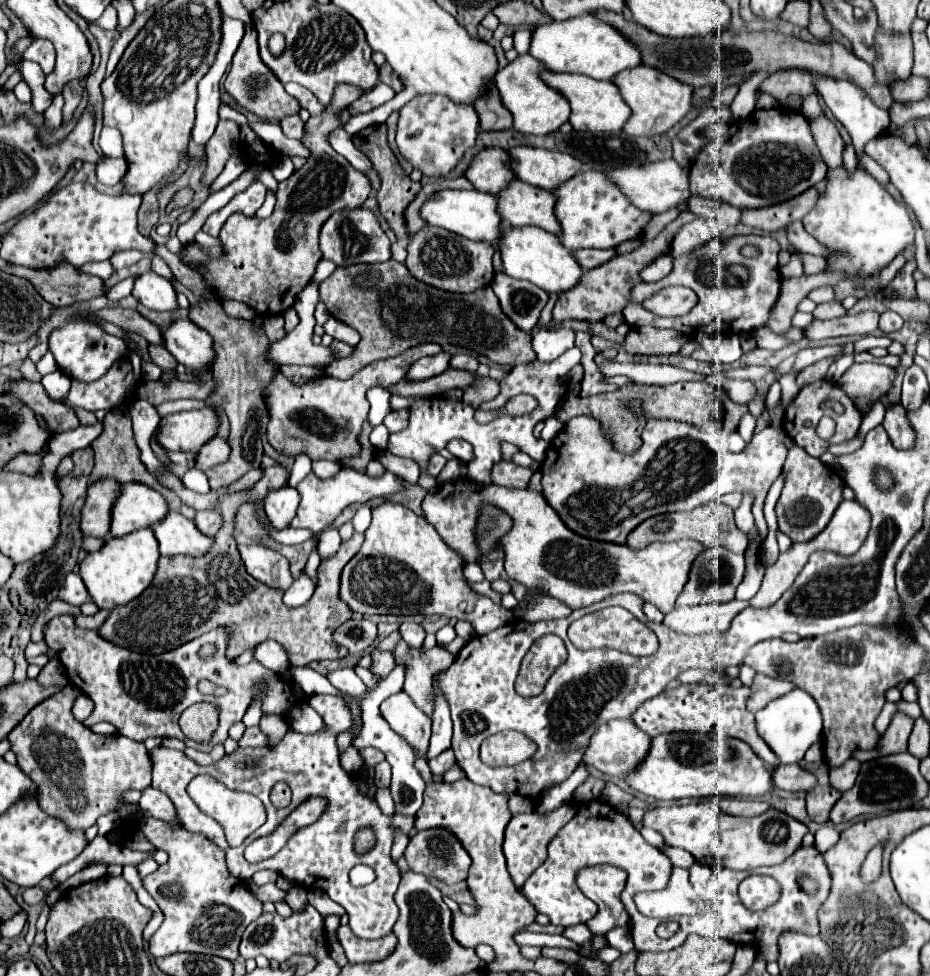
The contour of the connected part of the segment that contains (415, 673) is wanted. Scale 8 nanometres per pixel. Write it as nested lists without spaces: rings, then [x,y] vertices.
[[[399,642],[395,652],[397,664],[407,666],[403,690],[413,698],[417,708],[425,712],[429,718],[433,716],[433,674],[447,670],[455,660],[455,656],[447,650],[434,647],[429,652],[409,650],[405,642]]]

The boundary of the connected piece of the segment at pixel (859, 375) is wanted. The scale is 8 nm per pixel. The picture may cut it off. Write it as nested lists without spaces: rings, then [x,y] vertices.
[[[853,364],[839,378],[839,388],[853,400],[855,408],[861,414],[867,414],[869,408],[881,400],[895,380],[895,370],[883,364]]]

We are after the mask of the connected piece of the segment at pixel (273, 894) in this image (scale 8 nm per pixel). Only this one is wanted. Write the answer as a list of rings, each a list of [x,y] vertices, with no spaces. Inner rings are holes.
[[[247,880],[245,882],[249,888],[251,888],[251,892],[259,898],[259,900],[263,900],[263,902],[279,902],[279,900],[285,900],[287,898],[287,892],[285,890],[281,890],[281,888],[277,888],[275,884],[265,884],[265,886],[255,886],[251,880]]]

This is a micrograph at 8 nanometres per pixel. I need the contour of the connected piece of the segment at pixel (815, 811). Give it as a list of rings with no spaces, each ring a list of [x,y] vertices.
[[[821,764],[815,770],[811,770],[819,784],[815,790],[807,792],[807,812],[811,816],[811,820],[825,824],[829,822],[829,812],[833,808],[833,804],[837,804],[837,800],[841,798],[841,792],[837,792],[831,782],[829,782],[829,766]]]

